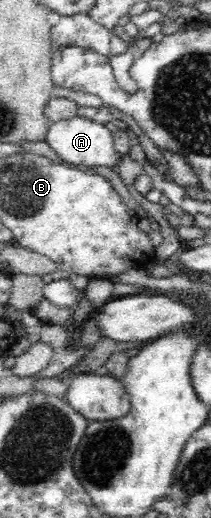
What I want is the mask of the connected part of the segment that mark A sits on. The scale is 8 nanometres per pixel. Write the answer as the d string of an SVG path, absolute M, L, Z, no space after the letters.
M72 116L72 119L61 119L53 122L47 131L48 145L58 153L68 165L85 165L86 167L114 167L118 165L121 155L113 144L113 132L103 123L84 119L83 116Z

